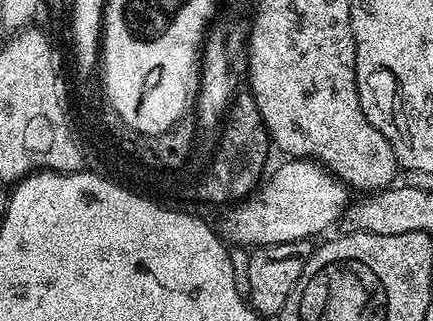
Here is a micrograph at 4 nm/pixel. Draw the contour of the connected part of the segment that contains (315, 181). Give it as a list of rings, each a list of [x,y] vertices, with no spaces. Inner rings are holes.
[[[289,158],[284,162],[286,164],[279,165],[270,180],[268,177],[256,192],[246,196],[232,209],[229,236],[235,243],[260,246],[309,240],[342,219],[351,200],[351,192],[346,185],[312,160]]]

